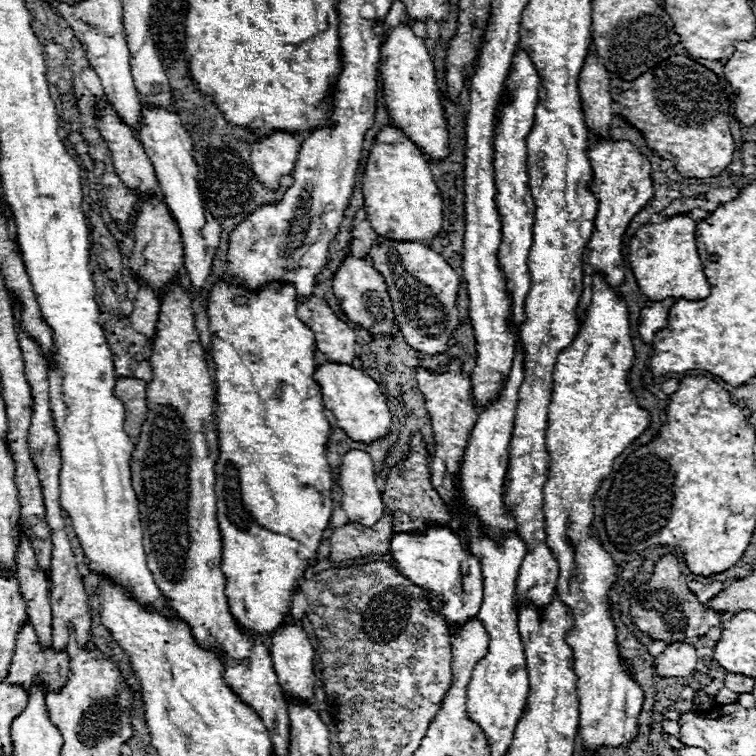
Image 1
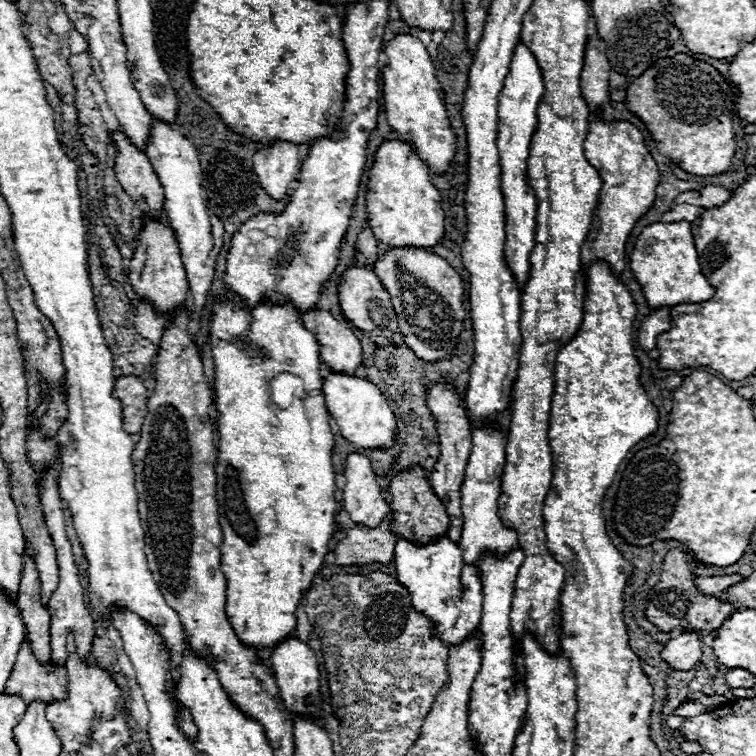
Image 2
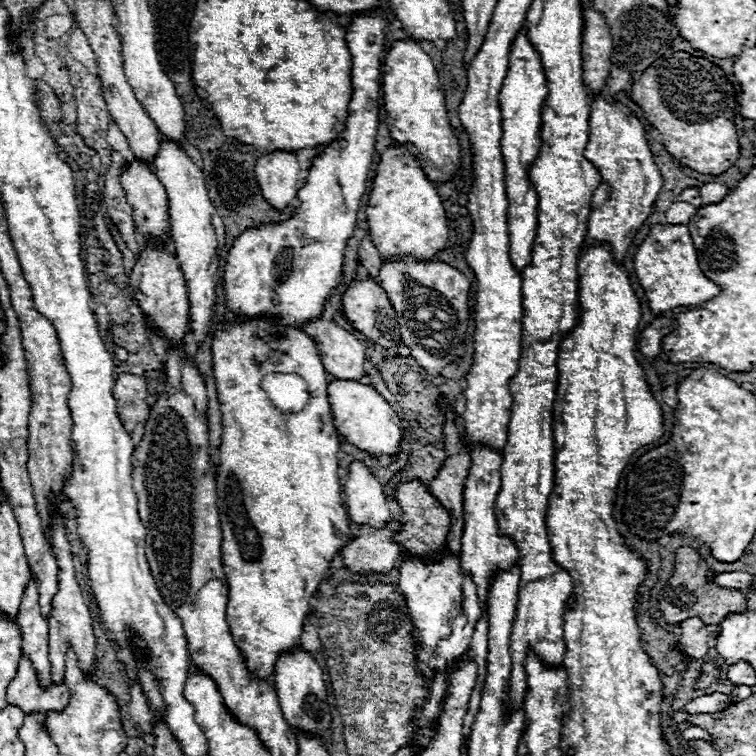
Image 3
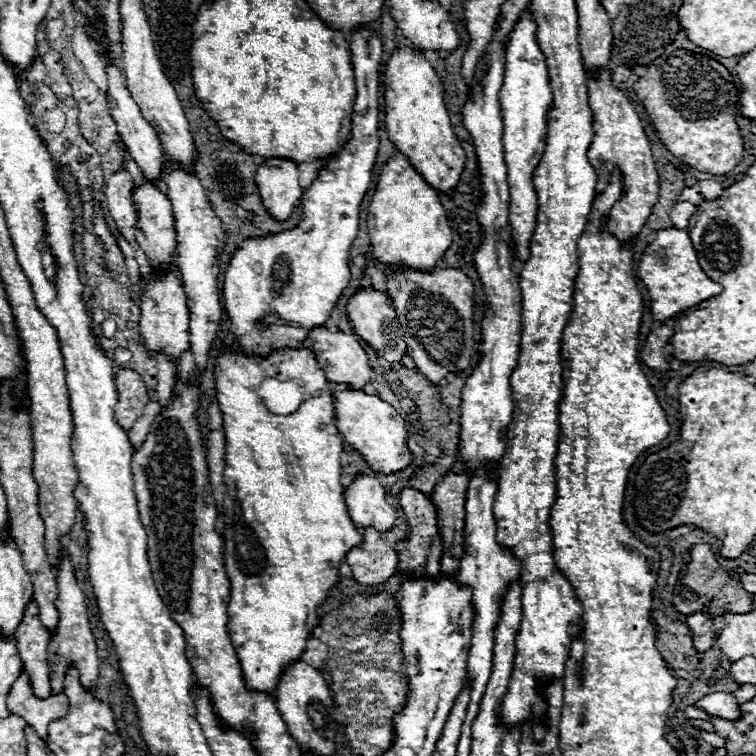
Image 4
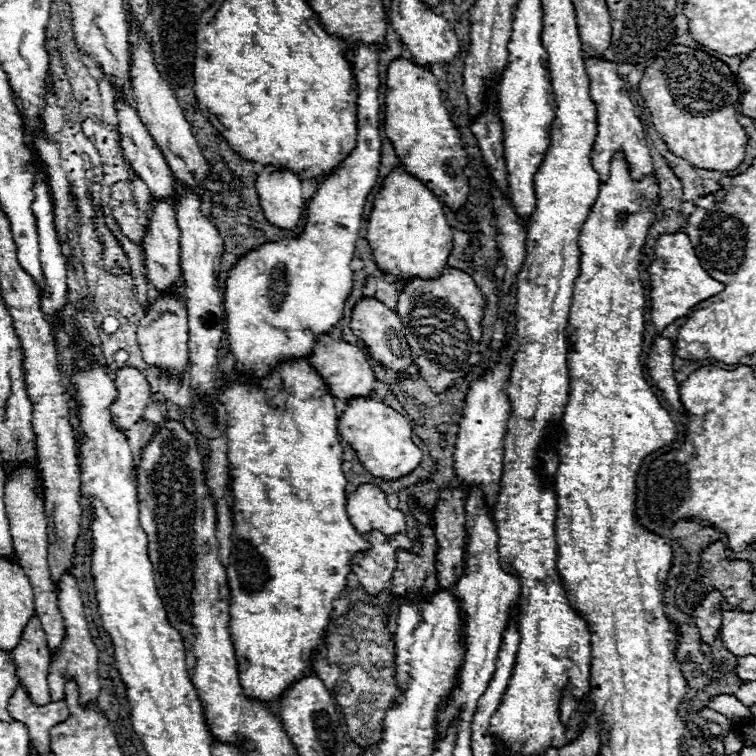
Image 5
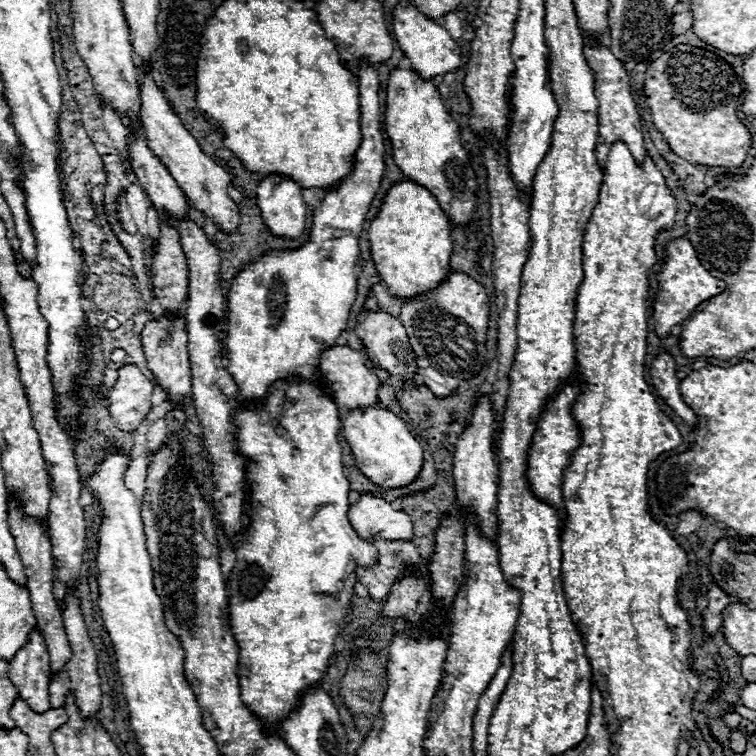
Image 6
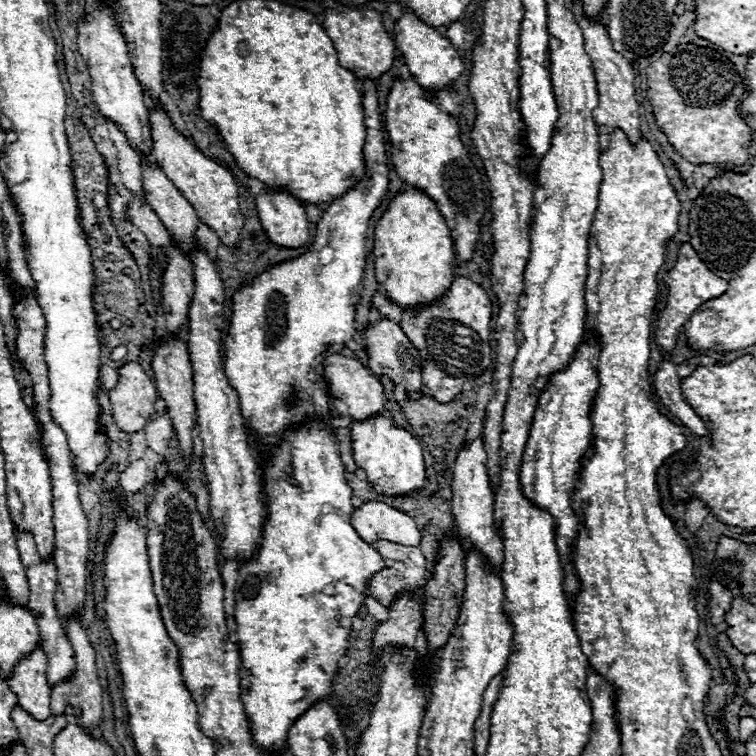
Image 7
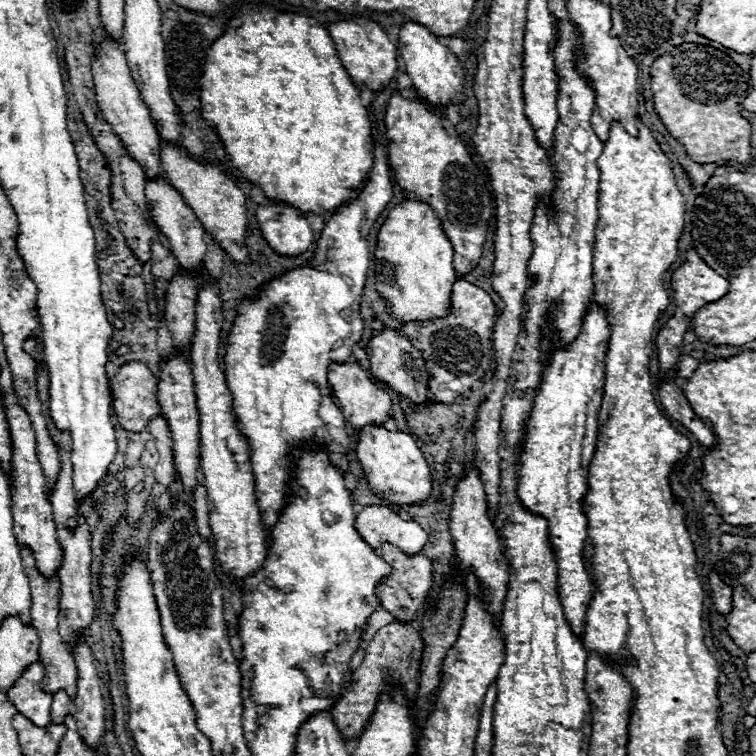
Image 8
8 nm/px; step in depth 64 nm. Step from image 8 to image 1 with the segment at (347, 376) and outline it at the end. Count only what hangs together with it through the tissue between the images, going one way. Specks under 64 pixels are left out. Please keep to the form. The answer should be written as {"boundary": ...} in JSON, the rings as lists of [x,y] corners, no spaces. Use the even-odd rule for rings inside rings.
{"boundary":[[[316,296],[298,298],[300,320],[316,334],[316,348],[326,354],[328,360],[352,364],[356,358],[356,336],[354,330],[344,324],[332,308]]]}

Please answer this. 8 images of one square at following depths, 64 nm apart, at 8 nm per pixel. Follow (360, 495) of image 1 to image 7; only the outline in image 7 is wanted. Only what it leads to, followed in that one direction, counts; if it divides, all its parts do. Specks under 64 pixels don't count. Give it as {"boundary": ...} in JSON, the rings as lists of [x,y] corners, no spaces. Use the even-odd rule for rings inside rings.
{"boundary":[[[364,502],[352,512],[352,526],[368,544],[374,544],[380,538],[404,546],[420,544],[420,530],[416,522],[408,514],[394,510],[384,502]]]}

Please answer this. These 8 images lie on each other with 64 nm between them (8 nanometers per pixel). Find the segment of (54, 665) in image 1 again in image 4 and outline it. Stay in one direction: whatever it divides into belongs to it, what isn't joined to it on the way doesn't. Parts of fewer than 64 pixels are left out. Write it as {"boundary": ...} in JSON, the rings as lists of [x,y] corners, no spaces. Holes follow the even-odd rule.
{"boundary":[[[22,670],[18,680],[12,684],[8,694],[8,710],[22,716],[42,738],[48,736],[48,724],[56,718],[64,718],[68,714],[68,696],[64,692],[52,694],[46,700],[34,696],[30,686],[30,676]]]}

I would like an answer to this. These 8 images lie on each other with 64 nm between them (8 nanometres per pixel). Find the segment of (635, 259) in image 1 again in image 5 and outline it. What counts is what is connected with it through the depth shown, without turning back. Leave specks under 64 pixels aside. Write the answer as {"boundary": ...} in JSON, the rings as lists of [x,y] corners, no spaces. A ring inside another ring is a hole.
{"boundary":[[[684,232],[660,234],[654,244],[654,260],[648,264],[646,272],[650,278],[650,318],[658,332],[662,332],[676,318],[686,316],[692,306],[698,302],[716,296],[724,290],[724,284],[710,278],[708,272],[700,266],[698,256],[690,244],[690,238]]]}

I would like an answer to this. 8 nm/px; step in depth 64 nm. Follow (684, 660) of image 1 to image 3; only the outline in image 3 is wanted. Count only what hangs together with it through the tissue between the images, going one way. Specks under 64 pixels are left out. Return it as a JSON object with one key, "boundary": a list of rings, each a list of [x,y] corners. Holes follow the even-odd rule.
{"boundary":[[[692,618],[692,620],[684,620],[680,624],[682,628],[682,634],[676,642],[678,650],[688,656],[690,660],[698,660],[706,654],[708,650],[708,632],[706,632],[706,626],[698,620],[698,618]]]}

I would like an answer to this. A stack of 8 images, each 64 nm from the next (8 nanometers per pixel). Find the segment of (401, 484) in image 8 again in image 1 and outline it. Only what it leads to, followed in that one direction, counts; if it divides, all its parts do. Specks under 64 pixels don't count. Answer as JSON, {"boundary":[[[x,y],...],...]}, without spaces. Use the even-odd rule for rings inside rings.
{"boundary":[[[324,362],[316,366],[314,380],[322,388],[322,400],[324,406],[334,414],[338,420],[338,426],[358,442],[374,442],[388,434],[392,414],[386,406],[386,396],[380,392],[378,382],[374,382],[364,370],[354,368],[352,364],[336,364],[336,362]]]}

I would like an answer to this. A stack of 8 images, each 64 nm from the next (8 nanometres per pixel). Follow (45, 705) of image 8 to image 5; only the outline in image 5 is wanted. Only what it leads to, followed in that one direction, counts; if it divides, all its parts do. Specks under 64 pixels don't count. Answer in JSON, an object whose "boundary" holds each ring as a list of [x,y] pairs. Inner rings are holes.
{"boundary":[[[36,614],[28,620],[20,644],[14,648],[14,662],[18,666],[18,680],[24,684],[26,692],[34,700],[34,704],[50,702],[48,688],[48,668],[50,668],[50,650],[46,642],[46,634],[40,626]]]}

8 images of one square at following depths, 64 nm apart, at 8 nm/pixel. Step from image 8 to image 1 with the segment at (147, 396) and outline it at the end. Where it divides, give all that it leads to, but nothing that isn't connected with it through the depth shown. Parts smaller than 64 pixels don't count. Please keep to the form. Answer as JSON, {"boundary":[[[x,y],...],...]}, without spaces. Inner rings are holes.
{"boundary":[[[118,378],[116,388],[114,388],[114,396],[118,396],[118,400],[126,408],[124,430],[128,432],[128,436],[138,438],[140,428],[142,428],[142,424],[146,420],[146,414],[148,414],[146,382],[138,380],[138,378]]]}

